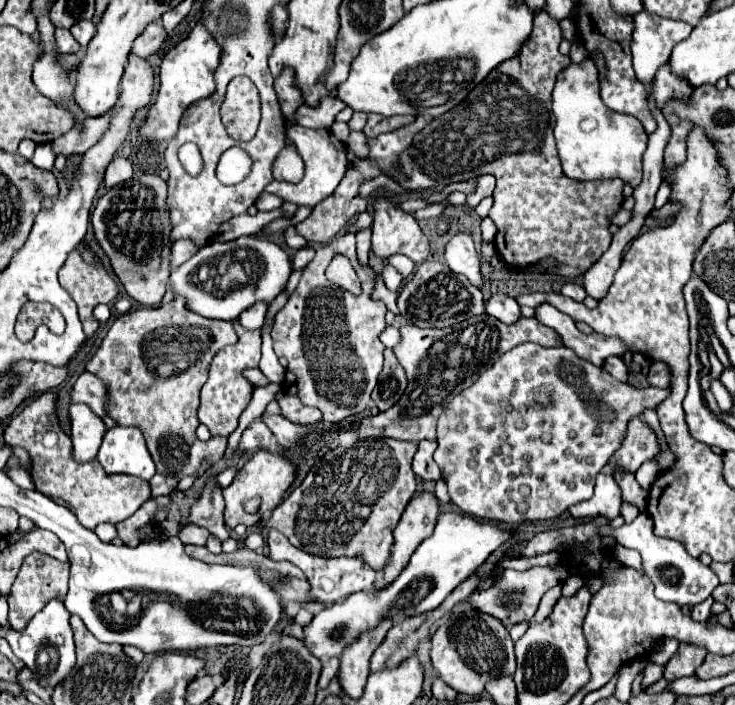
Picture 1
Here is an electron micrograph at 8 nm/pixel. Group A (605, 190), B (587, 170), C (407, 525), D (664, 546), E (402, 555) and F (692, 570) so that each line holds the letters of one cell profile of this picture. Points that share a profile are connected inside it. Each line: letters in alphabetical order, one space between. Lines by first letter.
A
B
C E
D F

